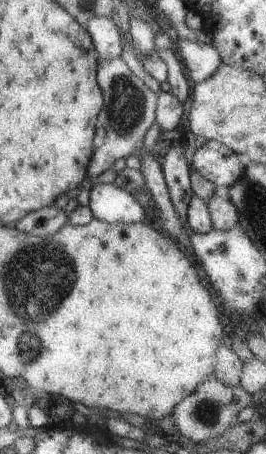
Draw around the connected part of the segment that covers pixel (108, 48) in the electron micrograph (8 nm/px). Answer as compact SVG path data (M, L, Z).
M92 17L86 24L84 30L89 32L94 48L100 59L111 59L120 57L122 54L122 30L118 29L110 17Z

